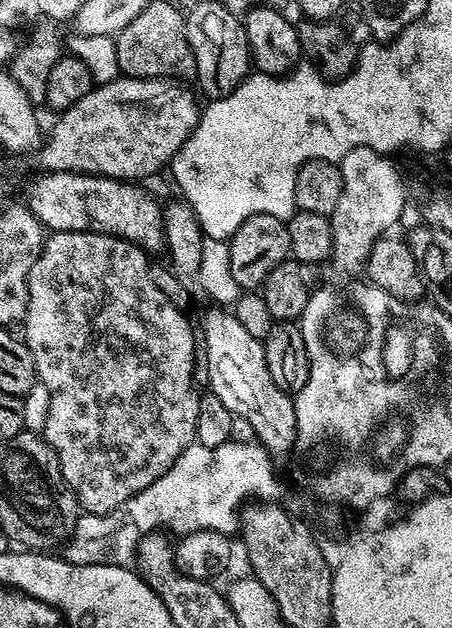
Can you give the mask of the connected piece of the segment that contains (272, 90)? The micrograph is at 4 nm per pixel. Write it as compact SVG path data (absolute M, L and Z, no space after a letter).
M308 64L297 65L287 76L252 72L241 86L230 92L230 96L211 99L208 107L199 111L192 135L172 159L170 171L177 188L184 193L181 194L183 201L192 207L200 221L205 238L227 240L247 218L255 214L287 220L296 213L294 190L288 190L288 182L294 182L295 178L288 178L288 174L276 174L276 158L280 158L280 170L292 170L292 166L298 166L296 162L303 164L304 154L316 156L320 114L308 114L308 82L312 82L312 94L316 94L316 90L324 94L320 77L319 71Z

